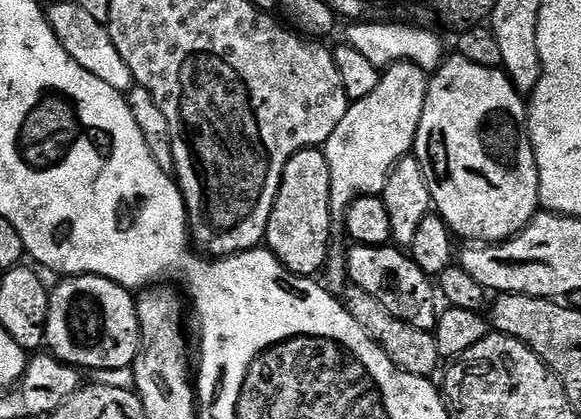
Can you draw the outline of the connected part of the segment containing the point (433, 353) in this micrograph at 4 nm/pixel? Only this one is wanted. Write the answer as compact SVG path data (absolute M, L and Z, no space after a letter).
M345 288L342 300L348 306L350 315L354 315L354 323L358 323L358 327L362 327L362 331L366 331L366 335L374 339L378 347L382 347L382 351L396 364L396 368L410 375L431 378L432 372L442 364L435 332L402 323L402 319L390 315L390 311L386 311L386 307L382 307L382 303L374 299L374 295L366 295L366 291L361 289Z

